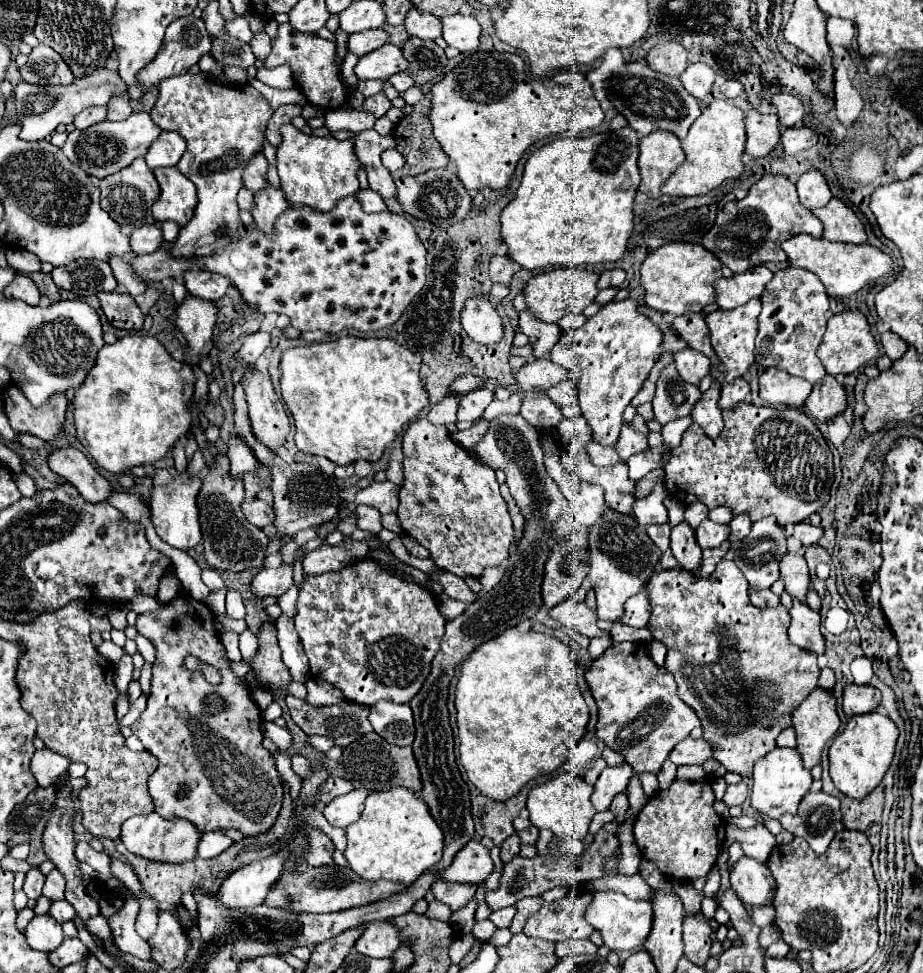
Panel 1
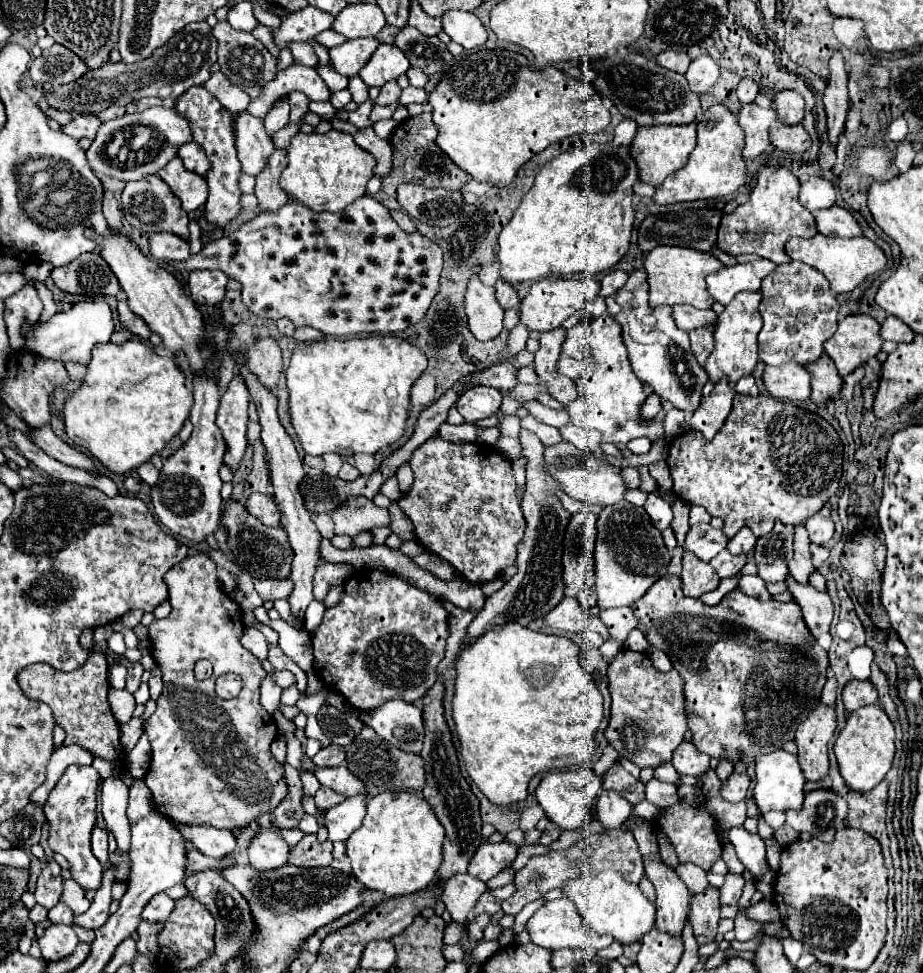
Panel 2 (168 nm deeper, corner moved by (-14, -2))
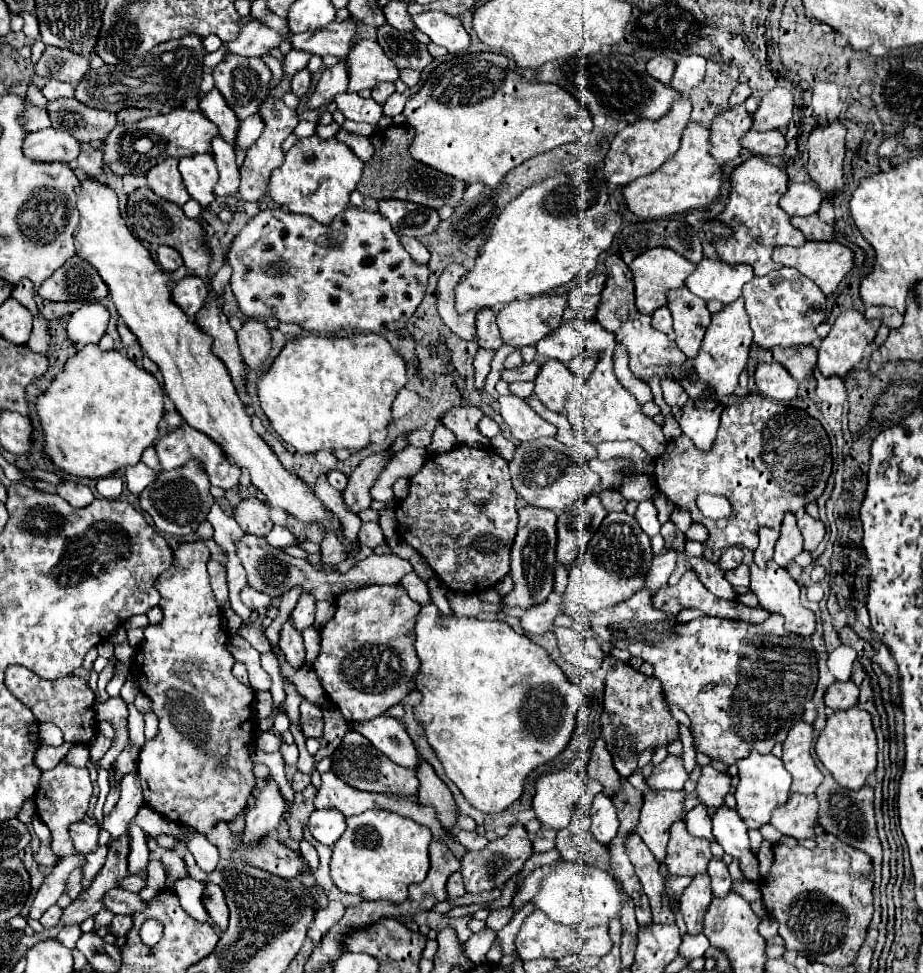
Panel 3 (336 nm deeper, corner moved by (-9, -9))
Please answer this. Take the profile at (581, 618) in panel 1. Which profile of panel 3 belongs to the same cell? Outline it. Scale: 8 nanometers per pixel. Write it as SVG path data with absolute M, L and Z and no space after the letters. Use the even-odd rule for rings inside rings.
M545 601L541 605L535 605L525 611L521 617L521 625L525 633L549 633L553 629L553 619L559 615L559 605L555 601Z

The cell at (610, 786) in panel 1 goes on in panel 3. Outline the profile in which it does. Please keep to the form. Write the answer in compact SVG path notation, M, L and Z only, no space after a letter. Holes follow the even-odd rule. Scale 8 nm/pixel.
M597 795L591 805L591 833L601 845L609 845L609 841L617 835L619 819L613 807L613 801L605 795Z

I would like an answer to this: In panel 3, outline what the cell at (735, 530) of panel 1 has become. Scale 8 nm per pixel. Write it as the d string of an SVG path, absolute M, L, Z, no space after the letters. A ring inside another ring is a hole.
M729 547L729 549L723 551L723 555L721 555L721 559L719 559L719 567L721 567L723 571L735 569L737 565L741 565L741 561L743 561L743 551L741 551L739 547Z

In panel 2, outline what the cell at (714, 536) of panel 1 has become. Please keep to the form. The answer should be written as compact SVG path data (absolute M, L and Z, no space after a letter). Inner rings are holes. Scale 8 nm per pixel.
M694 524L690 526L684 544L680 546L684 552L696 554L702 562L710 562L720 550L724 550L728 544L728 538L714 530L710 524Z

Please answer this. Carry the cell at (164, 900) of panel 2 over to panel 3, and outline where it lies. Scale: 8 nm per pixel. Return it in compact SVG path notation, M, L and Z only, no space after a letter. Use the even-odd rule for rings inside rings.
M111 889L105 899L103 899L105 907L113 913L121 913L121 915L135 915L137 911L145 911L147 901L141 899L139 893L131 893L127 889Z

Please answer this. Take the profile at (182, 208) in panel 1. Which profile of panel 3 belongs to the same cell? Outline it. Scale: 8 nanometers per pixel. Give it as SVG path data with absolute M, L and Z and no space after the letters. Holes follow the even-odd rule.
M165 159L163 163L159 163L159 165L155 165L147 175L145 175L145 179L147 179L147 185L159 195L159 197L163 197L165 201L171 201L171 203L175 203L175 205L179 205L179 207L183 207L189 199L191 199L191 195L187 193L187 187L185 187L185 183L183 183L183 179L181 179L181 173L179 173L179 169L177 169L177 159Z

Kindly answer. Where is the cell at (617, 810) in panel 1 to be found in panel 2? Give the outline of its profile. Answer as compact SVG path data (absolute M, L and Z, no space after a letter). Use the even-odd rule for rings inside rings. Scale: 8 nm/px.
M616 760L612 768L606 770L606 774L602 776L602 788L604 790L614 790L620 796L624 796L632 806L636 806L638 802L642 802L646 798L644 794L644 784L640 780L636 780L634 776L630 776L620 762Z

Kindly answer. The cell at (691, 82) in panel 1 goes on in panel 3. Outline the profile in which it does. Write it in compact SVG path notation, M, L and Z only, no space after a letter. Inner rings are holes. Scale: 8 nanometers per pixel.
M689 55L677 63L675 75L671 79L671 87L683 95L687 95L693 87L697 87L705 77L707 61L701 55Z

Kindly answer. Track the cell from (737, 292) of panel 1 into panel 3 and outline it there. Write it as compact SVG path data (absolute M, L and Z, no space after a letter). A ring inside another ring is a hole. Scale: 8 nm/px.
M703 259L695 273L687 277L685 285L705 301L721 301L727 305L741 295L743 285L753 277L753 267L749 265L727 265L723 261Z

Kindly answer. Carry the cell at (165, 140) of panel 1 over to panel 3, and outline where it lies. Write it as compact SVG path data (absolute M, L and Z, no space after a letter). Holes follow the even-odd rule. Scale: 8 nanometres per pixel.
M207 153L191 155L179 161L179 171L183 175L189 195L199 201L203 209L207 209L215 201L215 185L219 177L215 159L211 159Z

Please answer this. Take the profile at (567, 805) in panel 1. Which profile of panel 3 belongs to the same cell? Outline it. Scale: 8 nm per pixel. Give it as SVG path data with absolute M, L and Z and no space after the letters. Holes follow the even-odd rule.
M571 769L549 773L537 779L533 811L541 821L541 827L565 829L575 815L577 801L587 791L587 777Z

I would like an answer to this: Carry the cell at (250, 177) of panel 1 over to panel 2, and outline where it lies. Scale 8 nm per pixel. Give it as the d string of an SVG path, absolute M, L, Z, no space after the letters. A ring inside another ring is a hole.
M248 110L238 112L238 116L234 116L234 140L242 170L256 176L266 166L270 152L274 152L274 142L266 136L262 120Z

